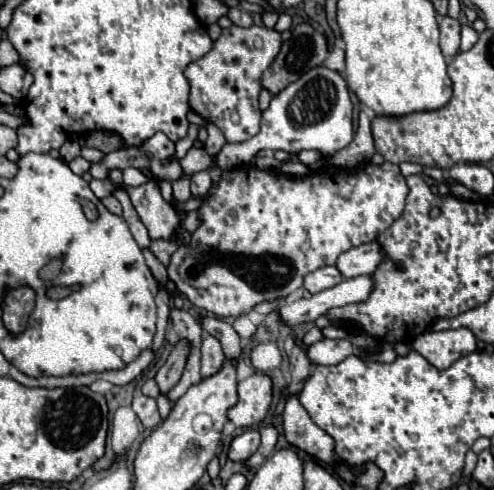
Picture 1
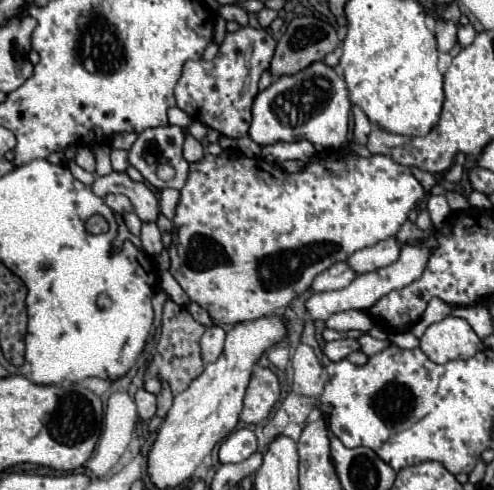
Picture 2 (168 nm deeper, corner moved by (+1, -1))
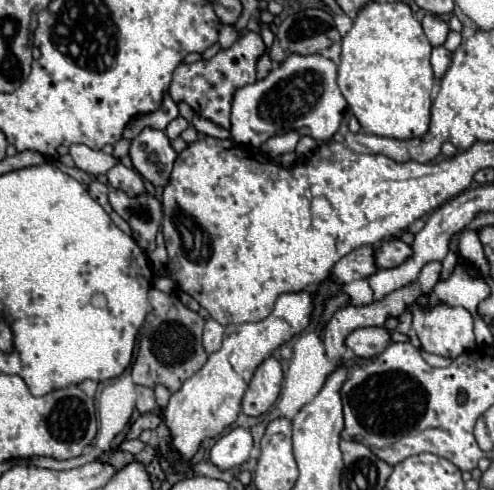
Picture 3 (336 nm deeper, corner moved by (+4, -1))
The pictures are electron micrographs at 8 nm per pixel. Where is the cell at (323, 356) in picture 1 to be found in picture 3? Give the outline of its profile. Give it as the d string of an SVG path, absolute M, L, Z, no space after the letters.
M360 328L346 338L346 346L360 358L370 358L384 352L390 344L386 328Z

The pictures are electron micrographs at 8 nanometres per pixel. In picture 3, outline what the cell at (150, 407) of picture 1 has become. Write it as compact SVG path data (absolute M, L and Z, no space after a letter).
M136 386L136 408L140 414L148 414L156 408L154 390L148 386Z

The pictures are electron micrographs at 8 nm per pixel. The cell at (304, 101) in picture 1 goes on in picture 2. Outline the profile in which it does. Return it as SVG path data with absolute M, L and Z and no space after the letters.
M313 62L307 70L291 76L279 76L269 88L261 90L255 96L251 108L251 126L249 138L267 146L271 142L293 142L293 140L309 140L317 152L339 150L347 146L347 130L349 130L349 110L351 102L347 96L347 84L337 72L325 62Z

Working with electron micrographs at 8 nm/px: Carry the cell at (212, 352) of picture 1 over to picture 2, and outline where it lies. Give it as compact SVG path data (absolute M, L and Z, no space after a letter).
M209 326L201 338L201 354L203 362L215 362L219 354L223 352L223 342L225 342L225 330L221 326Z

